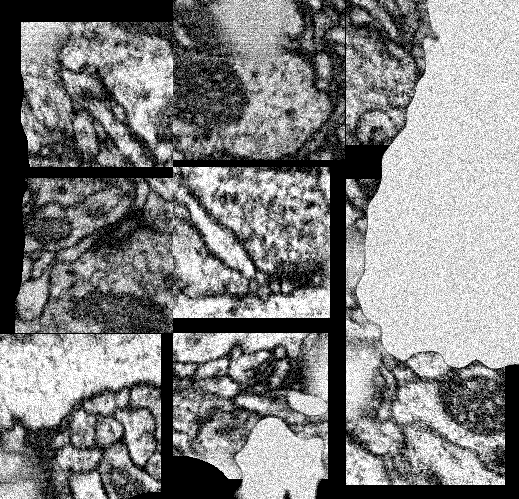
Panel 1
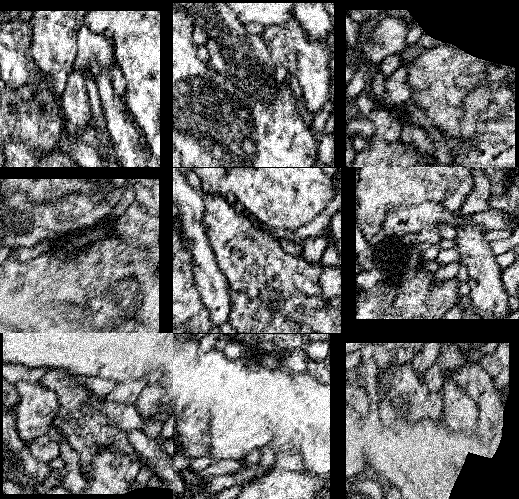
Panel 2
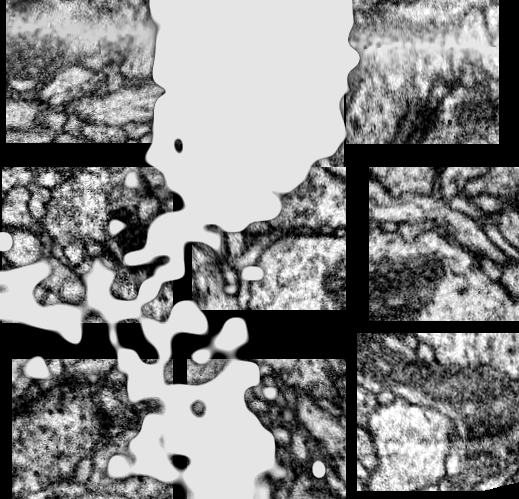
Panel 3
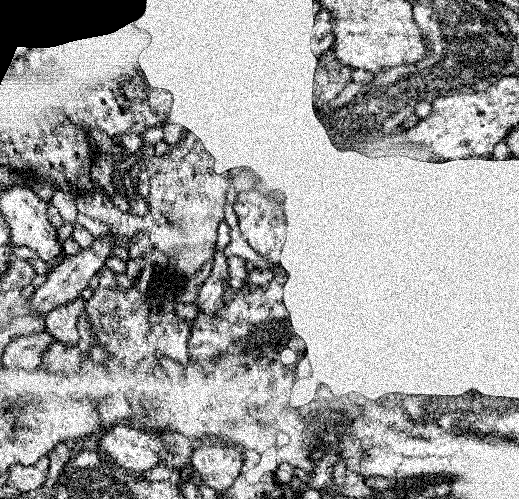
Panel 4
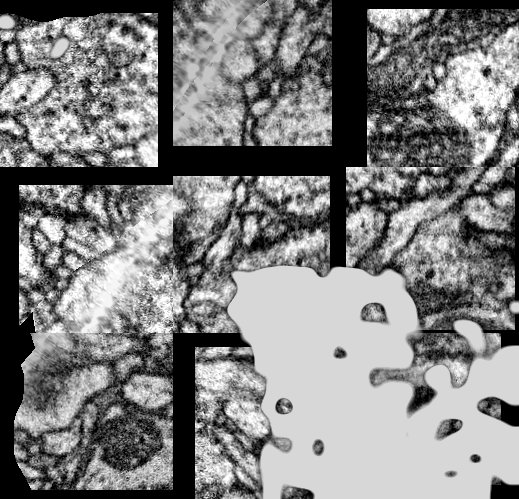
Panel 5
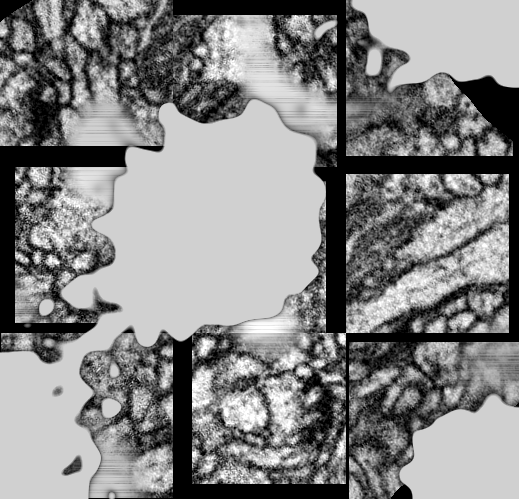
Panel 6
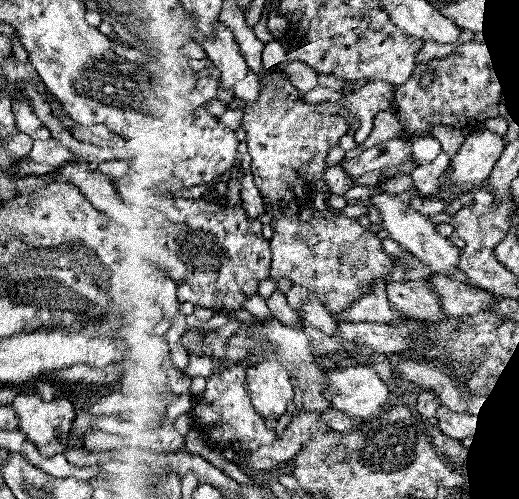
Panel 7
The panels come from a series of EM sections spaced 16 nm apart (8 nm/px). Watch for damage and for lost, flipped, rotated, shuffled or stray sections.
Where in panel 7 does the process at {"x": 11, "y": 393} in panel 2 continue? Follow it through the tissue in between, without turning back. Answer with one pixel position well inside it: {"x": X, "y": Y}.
{"x": 1, "y": 418}

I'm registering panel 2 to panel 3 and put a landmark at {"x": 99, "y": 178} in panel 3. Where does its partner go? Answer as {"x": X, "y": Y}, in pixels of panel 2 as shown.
{"x": 372, "y": 353}

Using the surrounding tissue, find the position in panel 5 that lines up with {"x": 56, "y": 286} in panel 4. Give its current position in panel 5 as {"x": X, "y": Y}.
{"x": 81, "y": 291}

